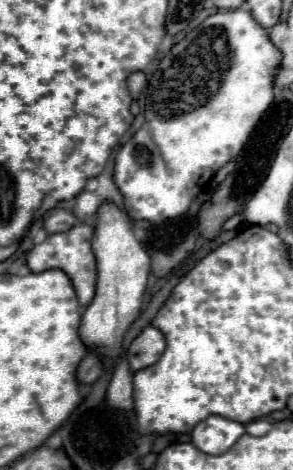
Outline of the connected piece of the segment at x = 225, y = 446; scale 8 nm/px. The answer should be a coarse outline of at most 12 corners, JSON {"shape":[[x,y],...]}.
{"shape":[[222,416],[196,424],[192,444],[206,454],[224,454],[244,426]]}

